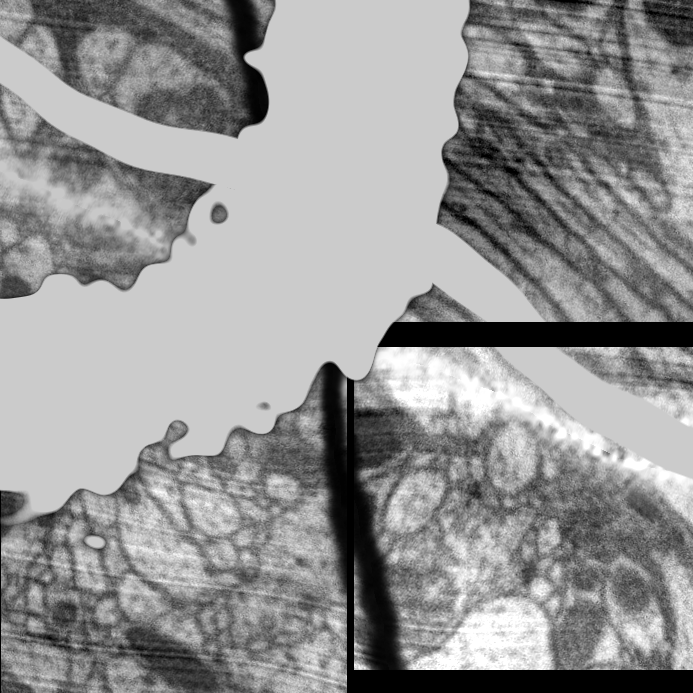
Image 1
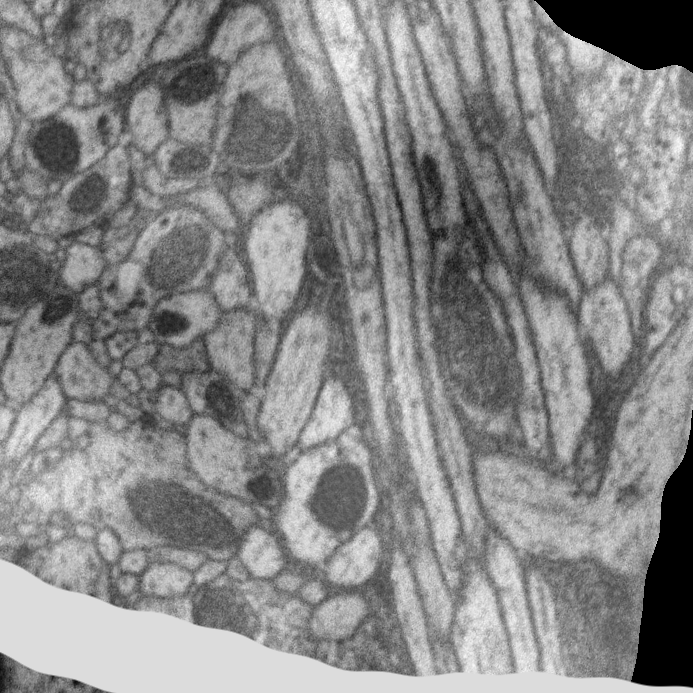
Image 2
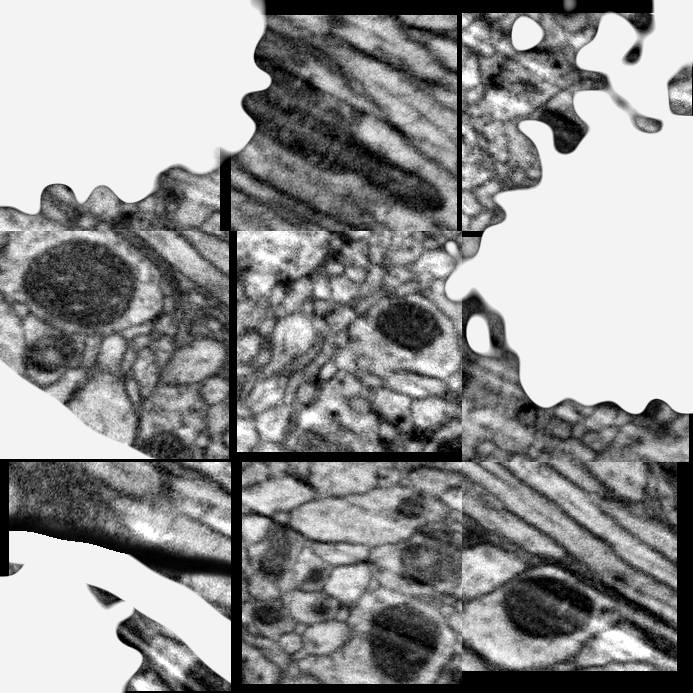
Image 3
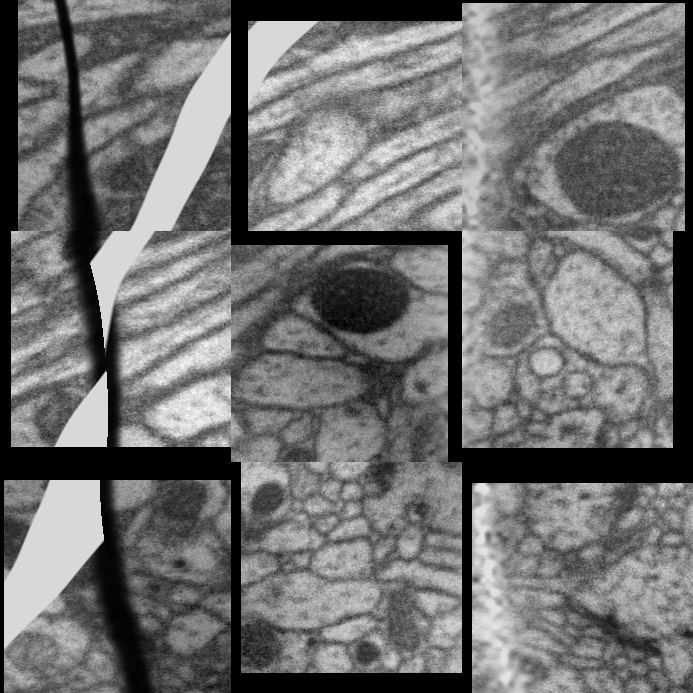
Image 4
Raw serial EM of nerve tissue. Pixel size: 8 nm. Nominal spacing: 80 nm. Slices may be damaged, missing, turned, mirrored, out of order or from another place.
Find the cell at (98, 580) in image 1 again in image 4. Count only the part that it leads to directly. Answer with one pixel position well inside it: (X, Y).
(332, 660)

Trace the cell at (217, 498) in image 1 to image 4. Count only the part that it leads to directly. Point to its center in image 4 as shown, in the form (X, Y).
(344, 560)

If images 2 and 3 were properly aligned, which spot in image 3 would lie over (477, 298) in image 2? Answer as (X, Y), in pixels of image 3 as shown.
(330, 111)

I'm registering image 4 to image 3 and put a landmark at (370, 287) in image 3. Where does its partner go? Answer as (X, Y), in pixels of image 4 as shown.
(552, 641)

